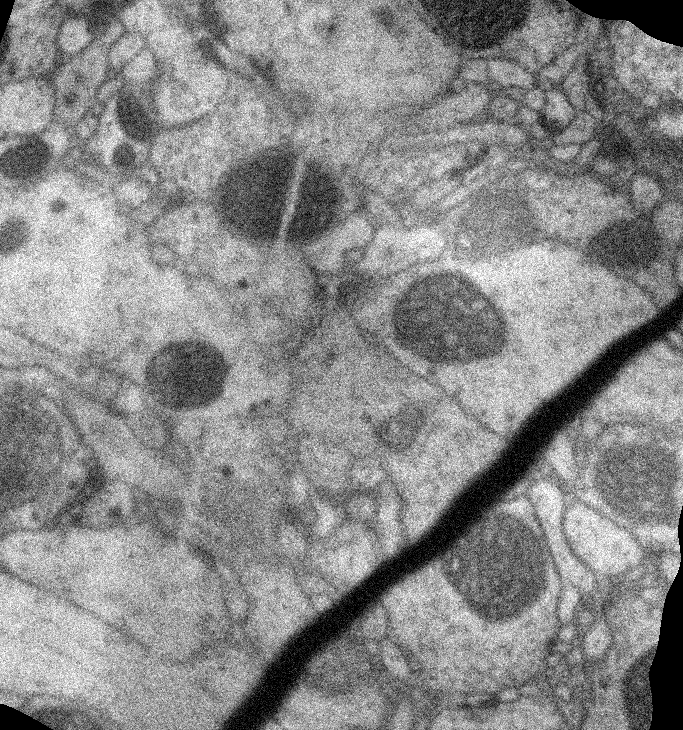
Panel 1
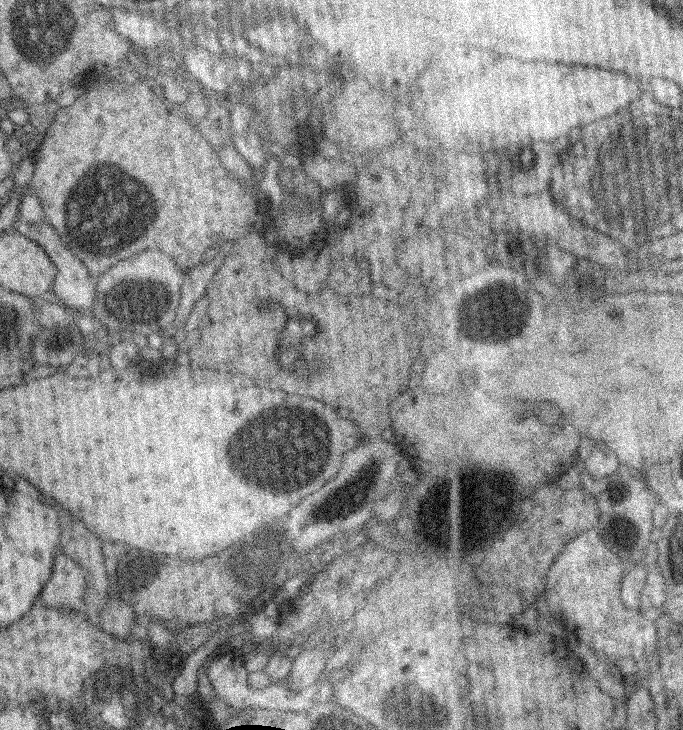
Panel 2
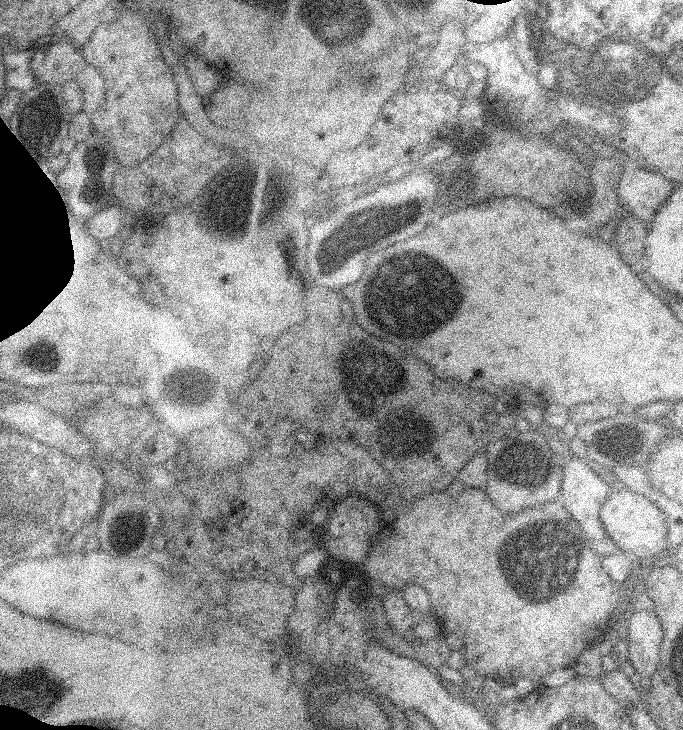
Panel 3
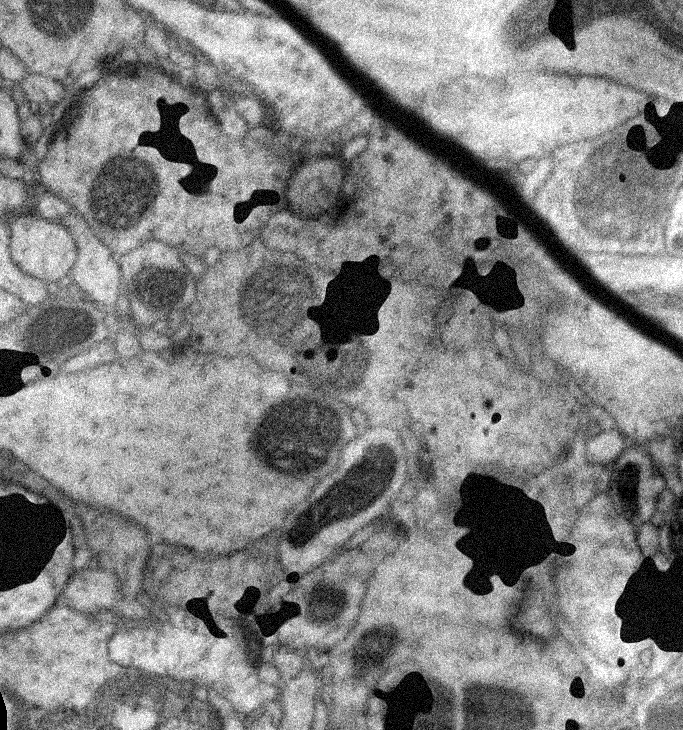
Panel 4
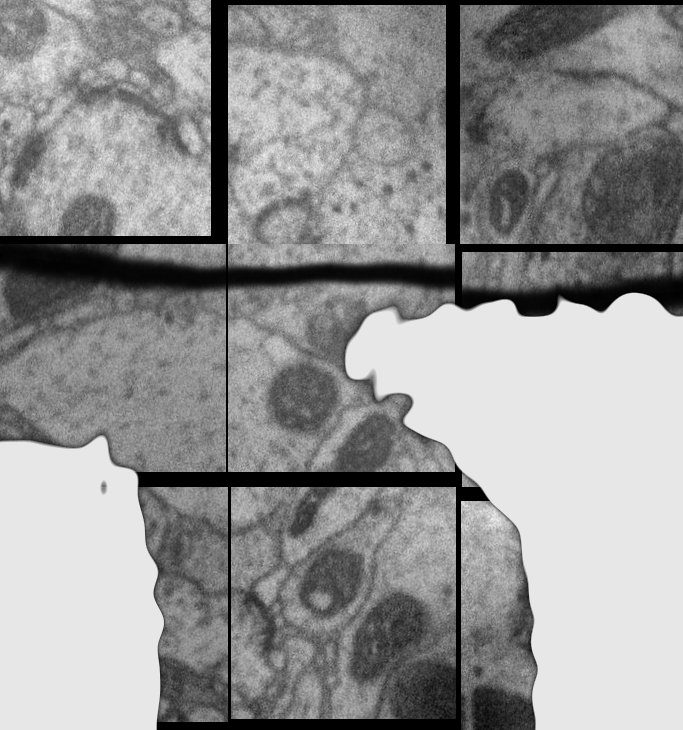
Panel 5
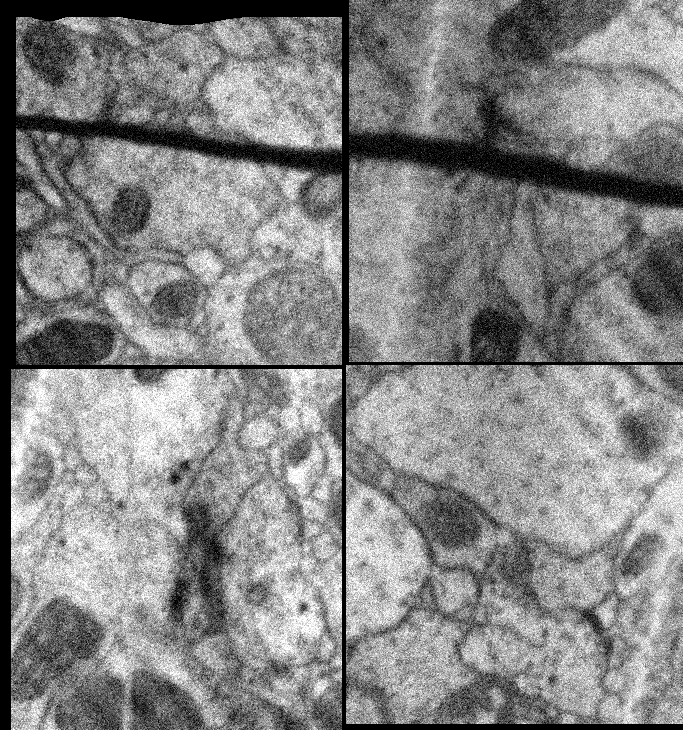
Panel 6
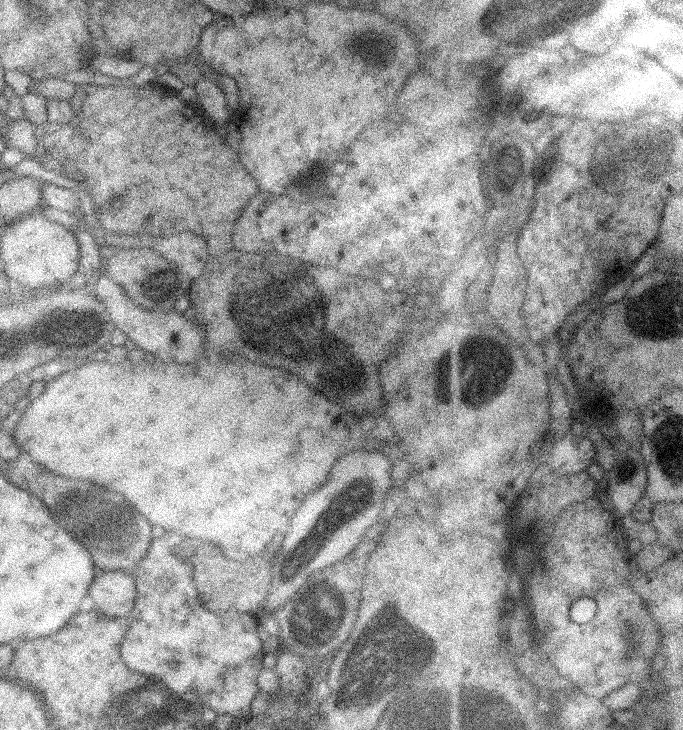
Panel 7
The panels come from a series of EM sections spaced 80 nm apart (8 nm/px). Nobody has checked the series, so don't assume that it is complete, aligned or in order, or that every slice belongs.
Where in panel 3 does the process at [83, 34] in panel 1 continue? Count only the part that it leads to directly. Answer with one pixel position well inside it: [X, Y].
[16, 75]

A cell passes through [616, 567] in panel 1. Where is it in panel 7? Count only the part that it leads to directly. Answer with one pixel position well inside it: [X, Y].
[39, 253]

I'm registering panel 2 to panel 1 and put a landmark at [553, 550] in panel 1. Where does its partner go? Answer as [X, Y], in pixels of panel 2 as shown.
[54, 242]

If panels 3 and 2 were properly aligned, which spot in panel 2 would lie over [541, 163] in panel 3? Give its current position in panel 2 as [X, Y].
[182, 600]

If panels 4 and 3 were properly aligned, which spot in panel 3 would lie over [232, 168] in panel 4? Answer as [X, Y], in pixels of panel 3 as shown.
[425, 569]

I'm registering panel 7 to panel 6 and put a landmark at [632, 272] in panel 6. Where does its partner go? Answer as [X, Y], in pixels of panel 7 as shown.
[620, 305]

